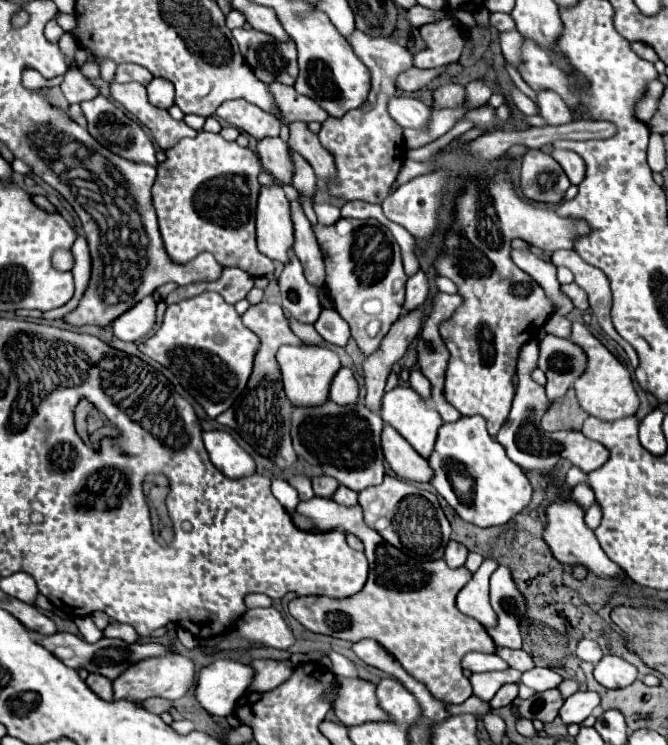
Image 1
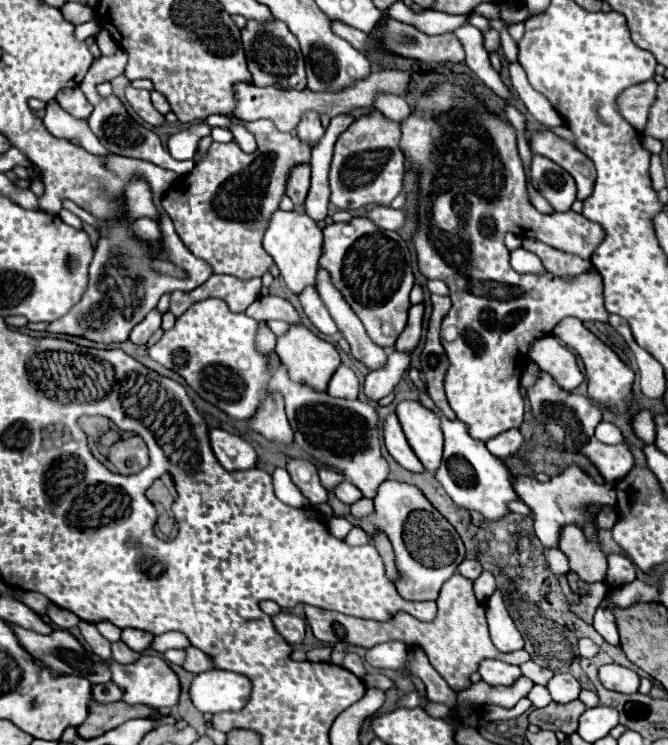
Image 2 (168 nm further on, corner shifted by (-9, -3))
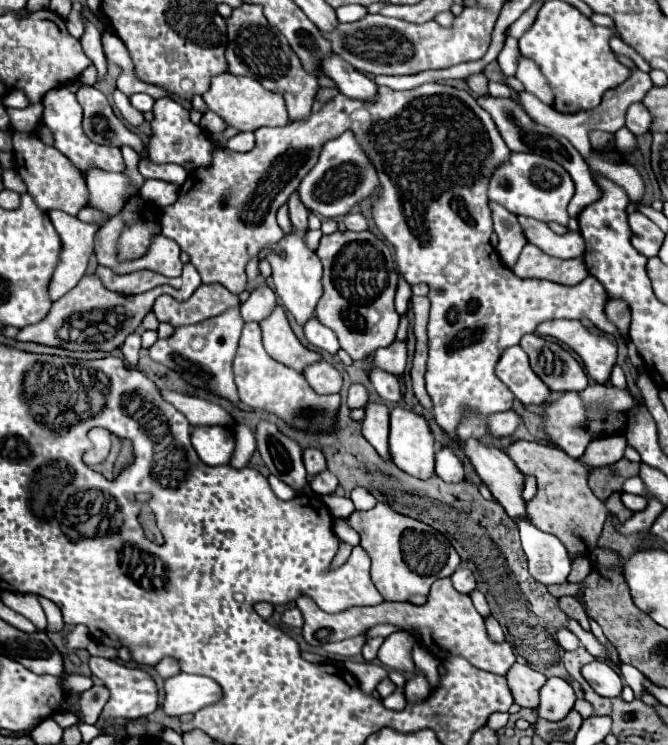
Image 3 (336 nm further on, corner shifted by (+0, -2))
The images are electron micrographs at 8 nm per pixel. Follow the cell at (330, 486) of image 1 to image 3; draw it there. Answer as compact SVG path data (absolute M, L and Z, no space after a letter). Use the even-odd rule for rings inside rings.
M303 449L303 463L305 463L305 469L309 475L317 475L327 469L325 457L319 449Z

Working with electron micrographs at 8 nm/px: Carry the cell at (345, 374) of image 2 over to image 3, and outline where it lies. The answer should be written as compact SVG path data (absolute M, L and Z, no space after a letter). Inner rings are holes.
M317 361L313 365L307 365L303 369L303 377L307 379L307 383L315 393L339 393L343 385L339 371L327 361Z

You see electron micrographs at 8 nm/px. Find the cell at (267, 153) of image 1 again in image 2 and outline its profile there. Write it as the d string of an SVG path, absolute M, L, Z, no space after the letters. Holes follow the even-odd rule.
M300 164L294 166L288 174L288 186L286 186L286 196L290 196L290 200L294 204L304 204L304 198L308 194L310 188L310 166L308 164Z

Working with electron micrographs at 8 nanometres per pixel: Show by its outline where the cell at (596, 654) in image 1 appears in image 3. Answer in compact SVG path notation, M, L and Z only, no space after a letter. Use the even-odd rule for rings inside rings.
M559 627L557 629L557 643L565 649L565 651L573 651L579 647L579 639L565 627Z

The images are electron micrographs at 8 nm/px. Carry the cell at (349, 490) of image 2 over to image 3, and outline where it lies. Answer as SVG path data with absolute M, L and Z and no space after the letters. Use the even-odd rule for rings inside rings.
M323 471L323 473L315 475L313 481L311 481L311 489L317 495L331 495L337 489L337 485L339 485L337 477L331 471Z

